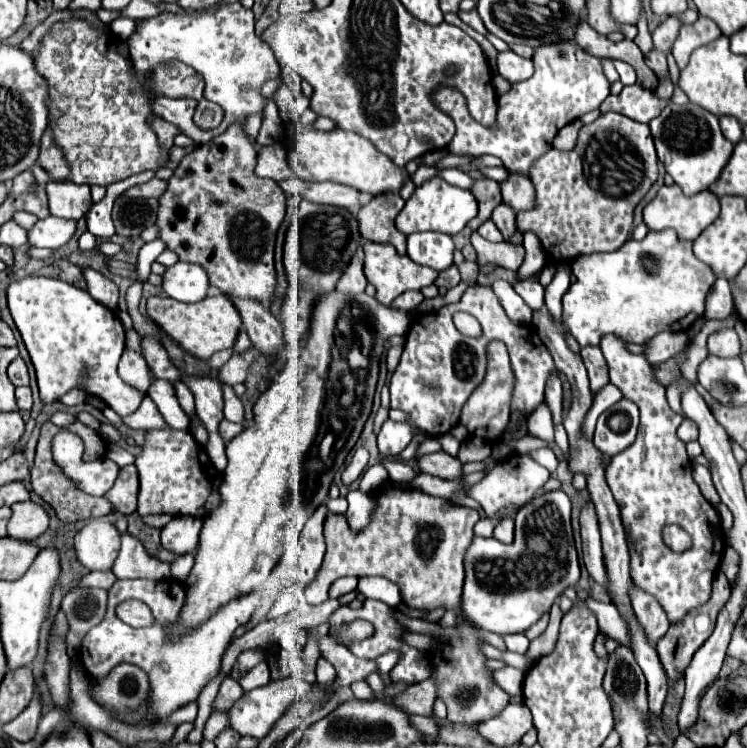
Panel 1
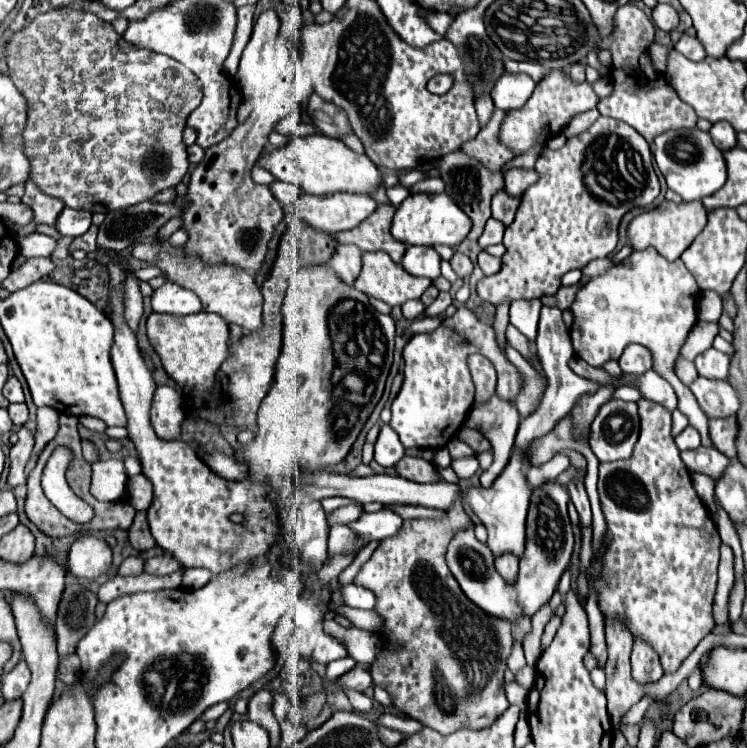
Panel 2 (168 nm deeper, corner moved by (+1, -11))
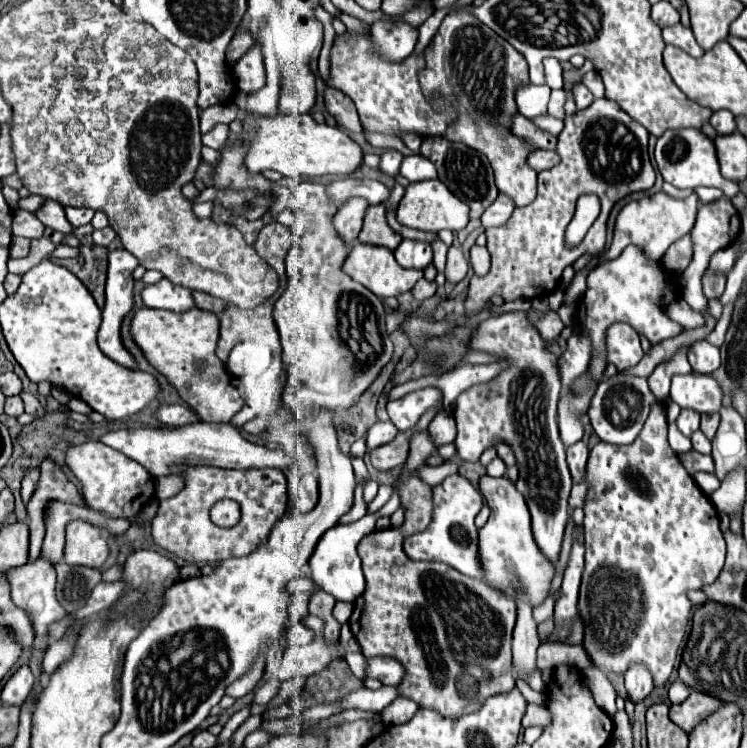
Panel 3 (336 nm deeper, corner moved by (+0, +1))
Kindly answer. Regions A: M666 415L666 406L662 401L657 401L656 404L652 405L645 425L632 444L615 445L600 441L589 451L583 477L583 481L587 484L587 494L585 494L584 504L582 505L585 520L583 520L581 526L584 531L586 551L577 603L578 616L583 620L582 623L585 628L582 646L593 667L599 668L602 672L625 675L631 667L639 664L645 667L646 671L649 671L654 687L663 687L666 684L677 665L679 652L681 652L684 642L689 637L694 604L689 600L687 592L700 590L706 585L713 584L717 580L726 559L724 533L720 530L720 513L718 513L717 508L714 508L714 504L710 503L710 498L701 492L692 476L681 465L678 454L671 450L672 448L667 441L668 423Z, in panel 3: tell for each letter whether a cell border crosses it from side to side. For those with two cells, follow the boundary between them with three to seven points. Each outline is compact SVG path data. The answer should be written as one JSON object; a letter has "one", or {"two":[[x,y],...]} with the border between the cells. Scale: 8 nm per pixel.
{"A":"one"}

